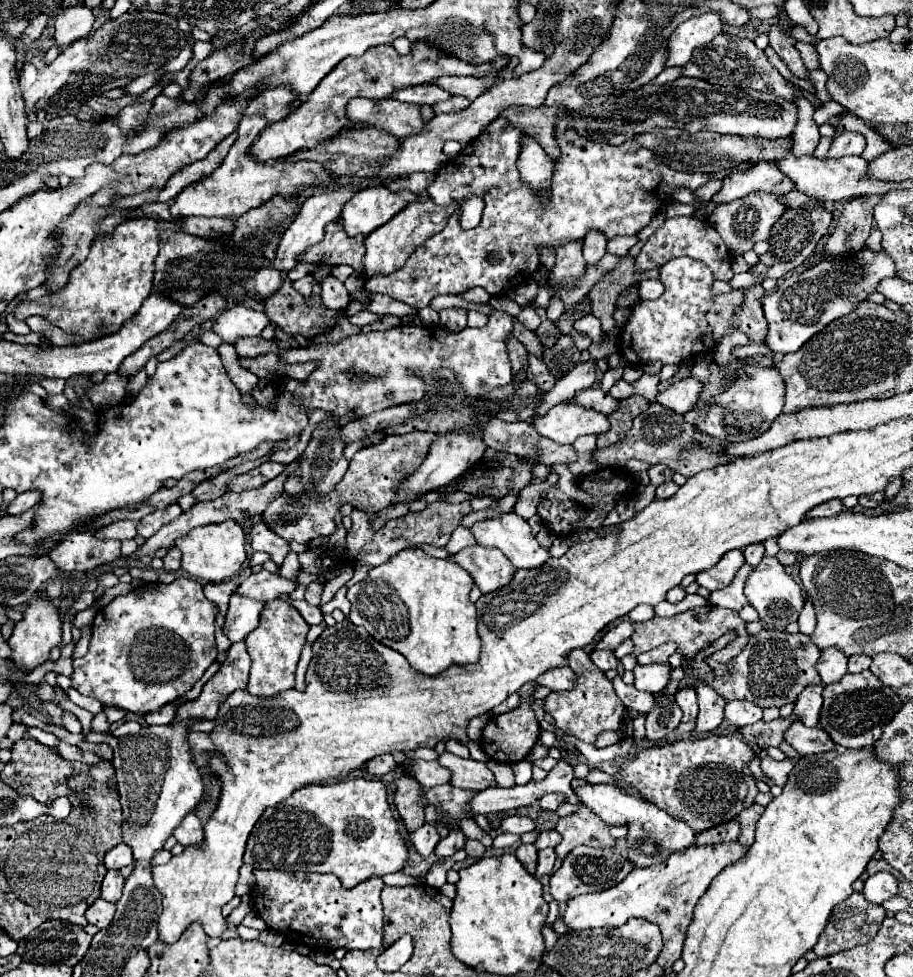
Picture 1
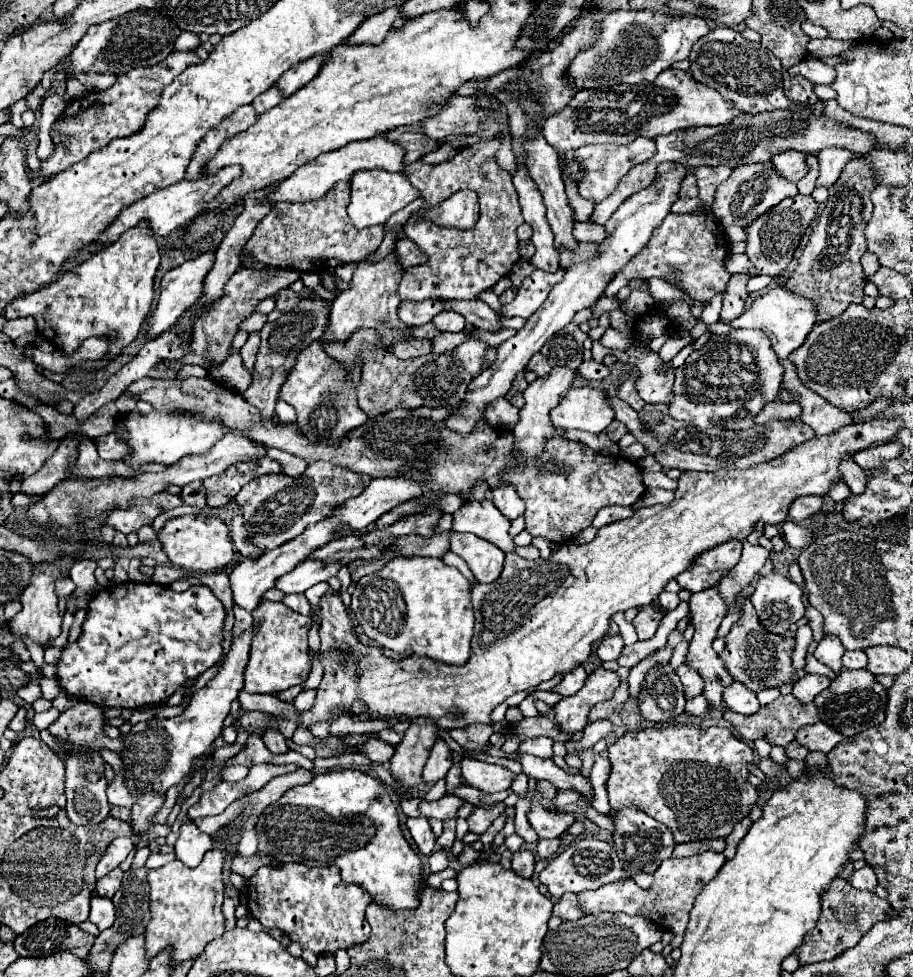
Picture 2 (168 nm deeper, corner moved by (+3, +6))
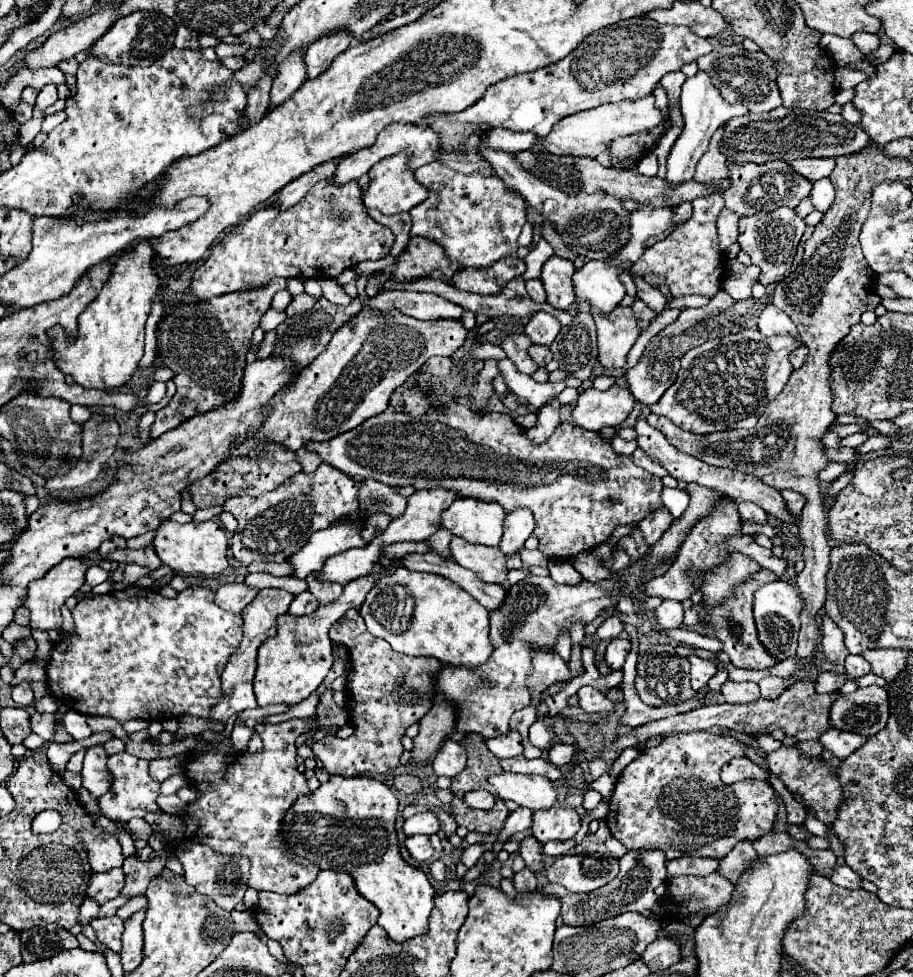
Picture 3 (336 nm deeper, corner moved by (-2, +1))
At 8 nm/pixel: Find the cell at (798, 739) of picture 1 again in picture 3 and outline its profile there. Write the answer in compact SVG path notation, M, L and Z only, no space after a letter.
M828 729L820 735L818 739L822 743L824 749L828 749L834 757L838 759L844 759L848 757L852 751L856 751L866 739L860 737L860 735L854 735L854 733L844 733L844 731L838 731L838 729Z

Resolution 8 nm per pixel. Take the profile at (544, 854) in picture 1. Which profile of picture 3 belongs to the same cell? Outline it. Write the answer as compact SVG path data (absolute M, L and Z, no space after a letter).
M548 841L542 847L542 851L548 857L558 857L558 855L566 855L572 847L574 847L574 841Z

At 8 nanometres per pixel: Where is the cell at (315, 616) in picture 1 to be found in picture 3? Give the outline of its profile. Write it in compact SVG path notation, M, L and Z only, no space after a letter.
M304 591L304 593L300 593L300 595L294 597L294 601L292 601L290 607L288 607L288 613L290 613L290 615L310 615L310 613L316 611L316 609L318 609L316 599L312 597L312 593Z

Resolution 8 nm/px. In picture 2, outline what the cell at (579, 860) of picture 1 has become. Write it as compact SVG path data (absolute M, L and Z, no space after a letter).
M585 838L579 842L569 844L567 848L563 848L563 852L553 858L539 874L539 882L547 886L549 894L555 898L561 898L565 892L583 892L583 890L595 890L601 888L605 884L617 882L621 880L625 874L621 860L617 858L617 852L613 848L613 844L609 842L601 842L595 838Z

